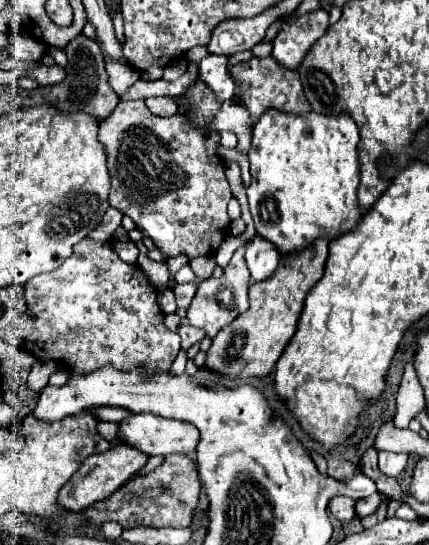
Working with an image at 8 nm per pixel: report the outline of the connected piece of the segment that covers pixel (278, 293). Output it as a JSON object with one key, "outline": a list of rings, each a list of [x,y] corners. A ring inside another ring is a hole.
{"outline":[[[318,238],[308,248],[292,254],[282,254],[276,272],[250,286],[250,308],[234,322],[224,326],[208,348],[206,366],[228,376],[266,376],[274,370],[286,344],[296,332],[298,318],[304,308],[308,290],[322,278],[328,258],[328,240]]]}

